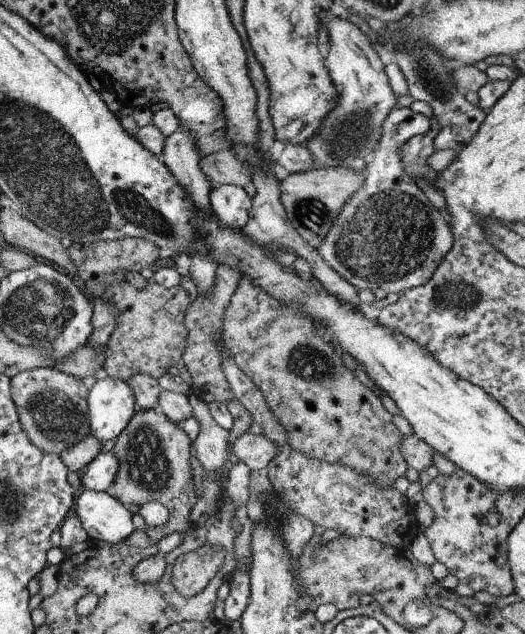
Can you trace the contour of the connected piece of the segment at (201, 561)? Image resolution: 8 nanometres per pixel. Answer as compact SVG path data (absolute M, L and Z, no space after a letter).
M203 546L180 555L172 567L170 584L184 597L200 593L212 576L216 575L223 557L223 550L218 546Z

